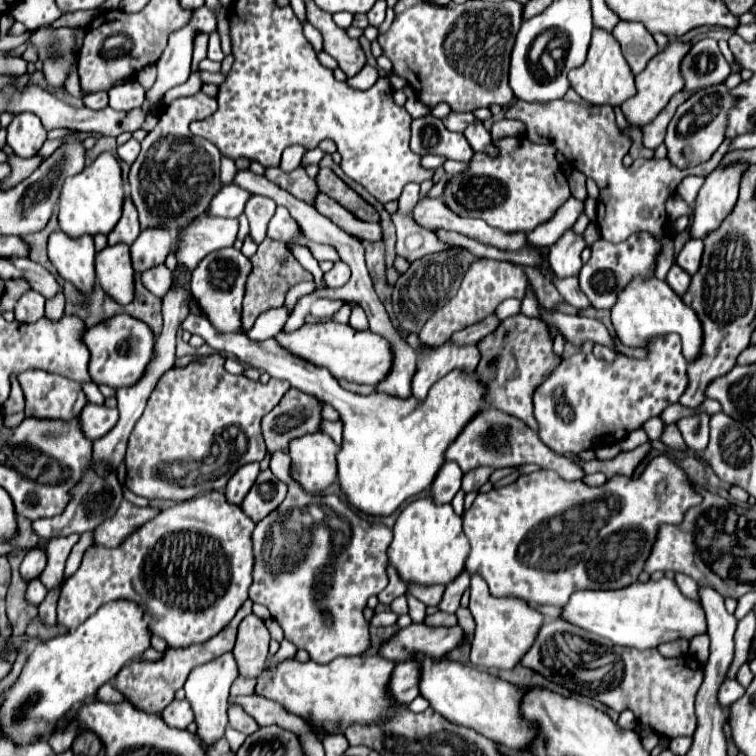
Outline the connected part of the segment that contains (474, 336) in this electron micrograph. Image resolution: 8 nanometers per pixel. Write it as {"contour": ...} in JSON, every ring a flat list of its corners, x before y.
{"contour":[[492,315,492,317,488,317,488,319,480,321,480,323,476,323,476,325,470,325,470,327,464,327,462,331,456,331,456,333,450,337,450,341,456,343,456,345,478,343,478,341,482,339,482,335,488,335,488,331,494,331,498,323,500,323,500,321]]}

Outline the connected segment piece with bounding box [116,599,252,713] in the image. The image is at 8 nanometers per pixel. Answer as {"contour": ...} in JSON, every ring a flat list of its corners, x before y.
{"contour":[[248,599,236,613,236,617,218,633,214,635,208,643,204,645,196,645,196,647,186,647,186,649,180,649,180,651,172,651,172,649,166,649,166,657,160,661,160,663,142,663,142,661,132,661,130,665,126,665,118,677,116,677,116,687,138,707,138,709,144,709,146,713,160,713,166,705,172,703,174,699,174,693,178,689,184,687,190,671,202,663,208,663,216,657,220,657,222,653,226,651,232,651,234,647,234,639,236,639,236,629,240,625,240,621,252,613,252,601]]}

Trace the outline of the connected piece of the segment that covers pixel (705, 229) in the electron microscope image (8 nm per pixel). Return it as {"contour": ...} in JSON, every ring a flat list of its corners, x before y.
{"contour":[[732,165,726,169,714,169,706,177,706,183,702,185,694,205,694,219,690,225,692,239,704,239,734,211,740,175,746,167,748,165]]}

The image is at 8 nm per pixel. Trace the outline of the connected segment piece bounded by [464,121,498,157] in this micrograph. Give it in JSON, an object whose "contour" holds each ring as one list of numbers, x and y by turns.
{"contour":[[482,121,472,123,472,127,468,127,468,129,464,131,464,135,466,135,466,139,468,139,468,143,472,145,472,149,474,149,474,151,486,153,486,155,490,155,490,157,498,155,498,153,496,153,496,151,498,151,498,147,494,145,494,141,492,141,490,133,484,129]]}

